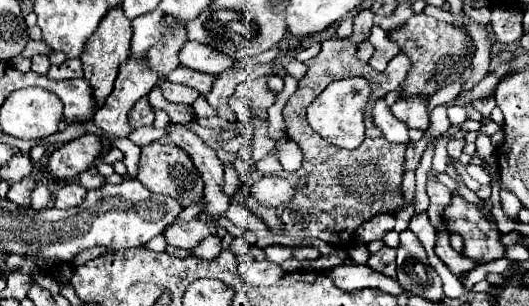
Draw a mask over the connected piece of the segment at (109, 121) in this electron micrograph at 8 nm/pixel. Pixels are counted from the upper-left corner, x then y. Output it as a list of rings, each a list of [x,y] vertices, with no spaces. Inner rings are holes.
[[[129,59],[129,61],[123,63],[123,67],[119,67],[119,75],[117,75],[117,81],[115,81],[115,87],[113,87],[111,95],[107,97],[105,105],[101,109],[97,109],[97,113],[93,117],[93,123],[103,131],[103,135],[101,135],[103,149],[101,149],[99,159],[95,159],[95,163],[101,163],[101,159],[111,149],[111,141],[113,139],[121,139],[121,137],[127,137],[131,133],[131,125],[127,121],[127,113],[131,111],[131,107],[135,105],[137,99],[141,99],[143,95],[147,95],[155,87],[155,83],[157,83],[157,77],[155,77],[153,71],[147,69],[145,59],[139,59],[139,61],[131,61]]]

